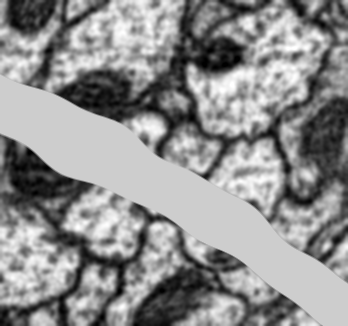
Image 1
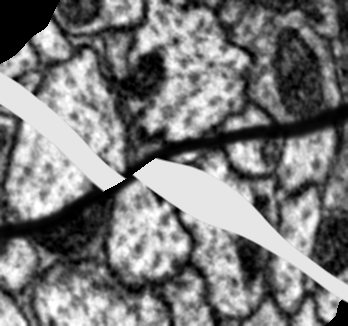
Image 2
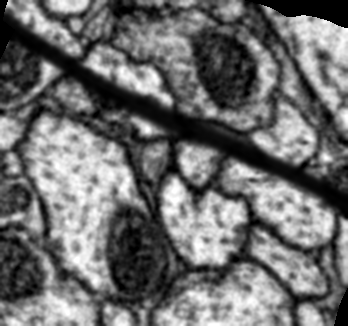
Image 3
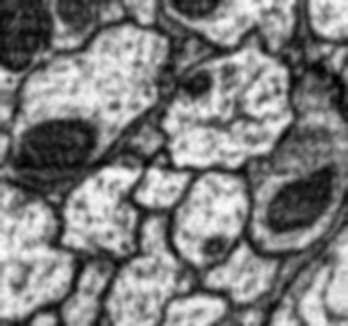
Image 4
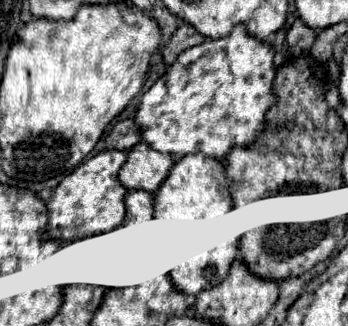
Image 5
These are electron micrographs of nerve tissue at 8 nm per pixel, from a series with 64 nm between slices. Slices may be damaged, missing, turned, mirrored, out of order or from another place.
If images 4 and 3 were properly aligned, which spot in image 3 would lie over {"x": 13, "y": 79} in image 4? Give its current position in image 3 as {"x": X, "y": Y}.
{"x": 55, "y": 288}

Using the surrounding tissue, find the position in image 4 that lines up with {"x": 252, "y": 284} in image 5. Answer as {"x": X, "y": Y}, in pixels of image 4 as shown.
{"x": 246, "y": 265}

